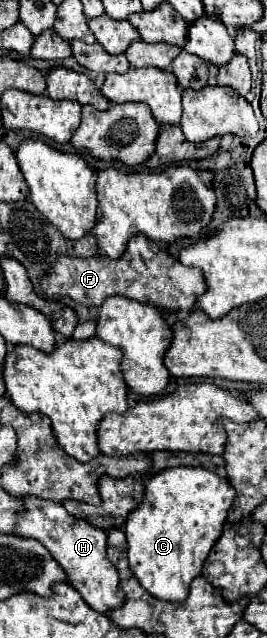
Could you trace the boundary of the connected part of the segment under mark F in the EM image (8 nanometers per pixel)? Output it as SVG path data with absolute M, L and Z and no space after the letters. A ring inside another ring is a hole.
M135 235L121 259L109 259L103 255L91 259L61 257L43 277L41 287L47 297L69 297L83 307L101 307L107 297L121 295L143 305L157 305L169 311L191 311L197 297L207 291L201 269L185 267L157 243L147 241L145 235Z

